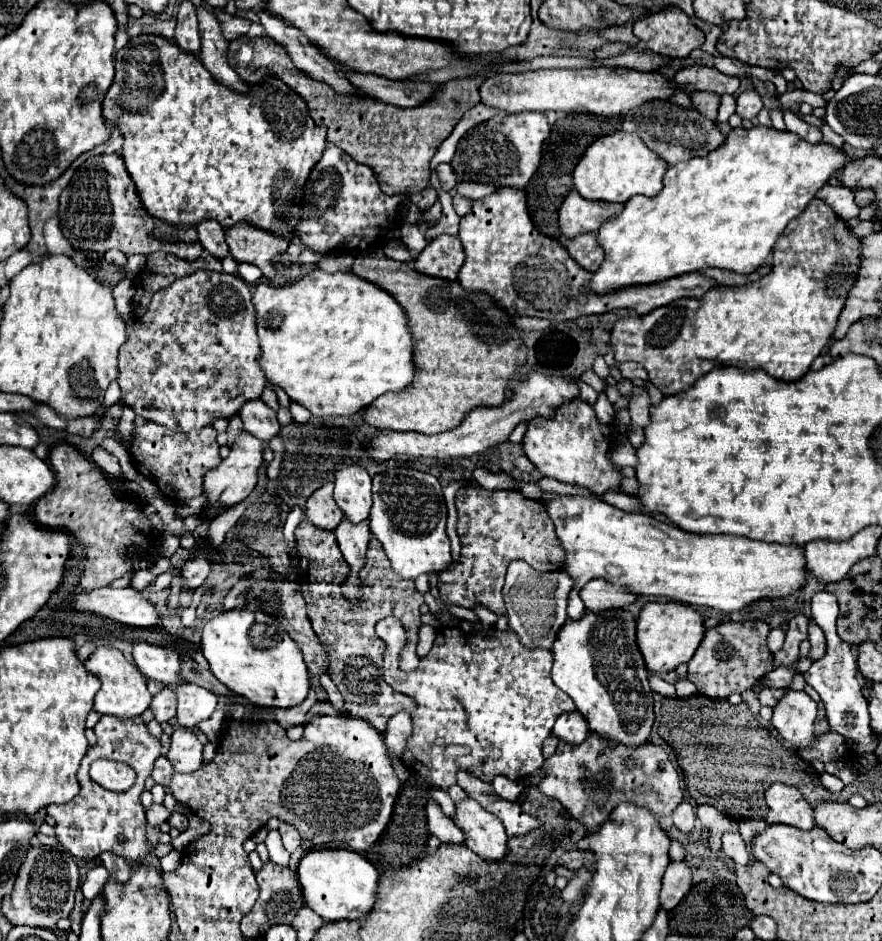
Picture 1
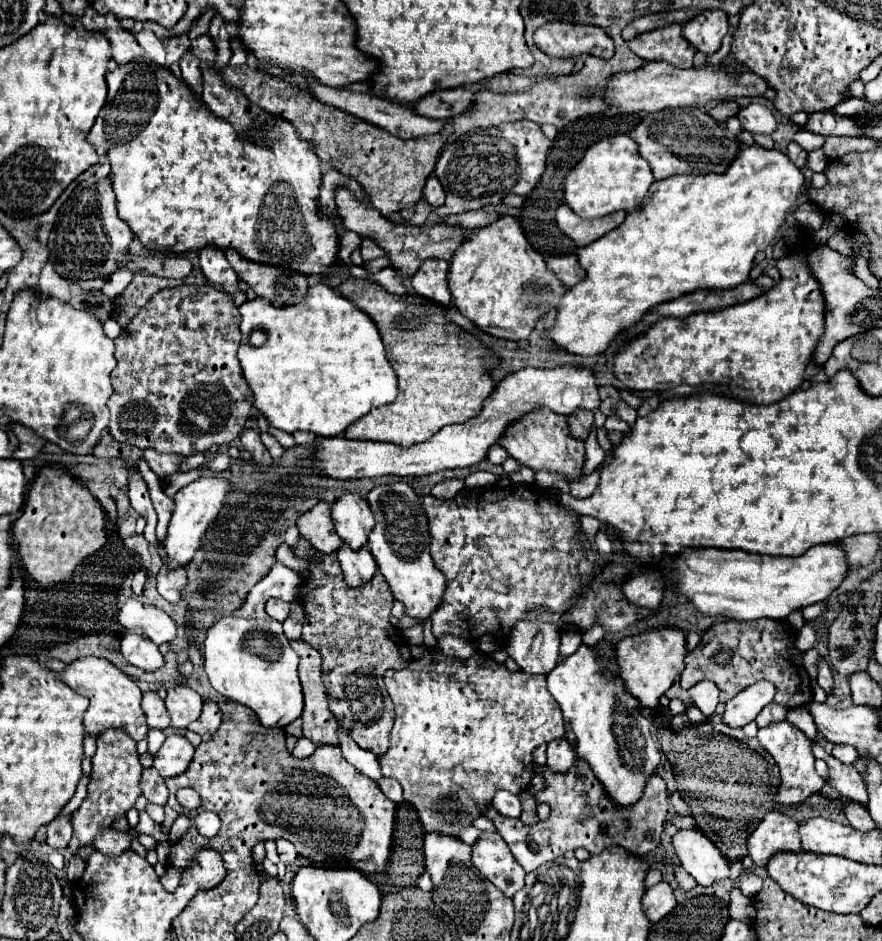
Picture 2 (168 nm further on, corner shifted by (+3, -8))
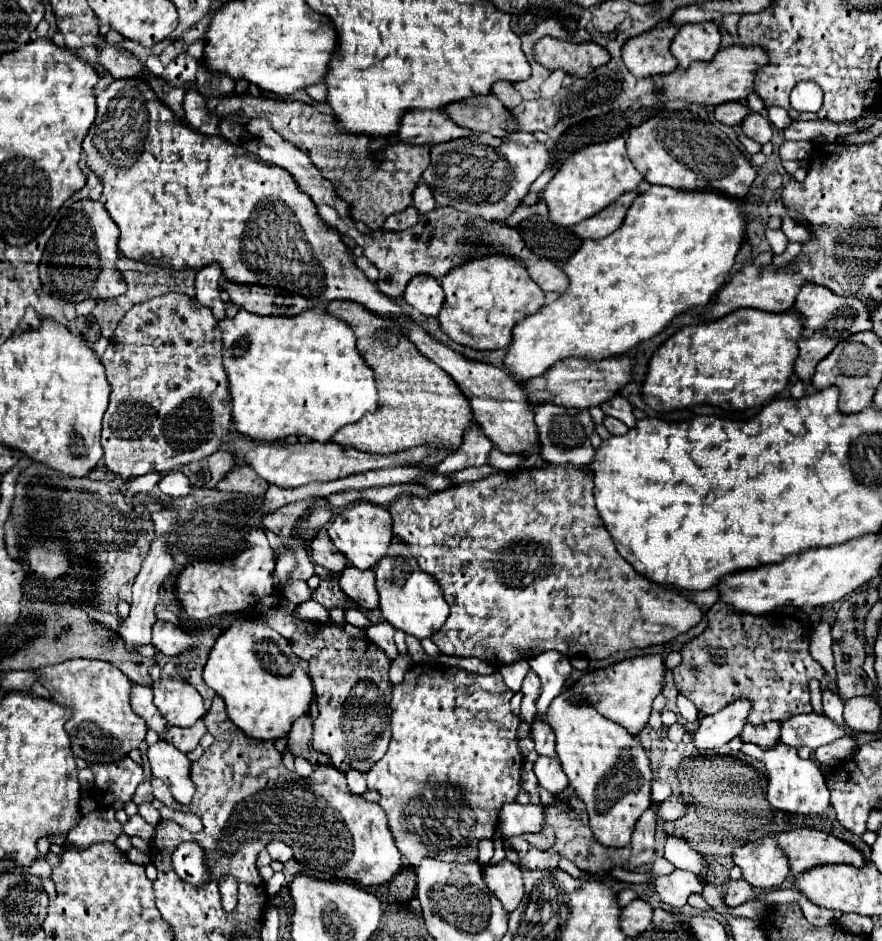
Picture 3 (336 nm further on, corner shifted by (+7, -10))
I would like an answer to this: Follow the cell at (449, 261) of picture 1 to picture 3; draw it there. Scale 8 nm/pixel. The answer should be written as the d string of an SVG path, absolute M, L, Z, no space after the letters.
M415 276L407 284L403 298L423 316L437 316L443 306L443 290L431 276Z

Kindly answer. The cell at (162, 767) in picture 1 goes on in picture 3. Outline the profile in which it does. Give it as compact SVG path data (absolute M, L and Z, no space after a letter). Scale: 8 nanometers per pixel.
M145 780L137 790L135 790L135 796L133 796L133 802L135 804L143 804L143 802L153 802L153 794L151 794L151 784Z

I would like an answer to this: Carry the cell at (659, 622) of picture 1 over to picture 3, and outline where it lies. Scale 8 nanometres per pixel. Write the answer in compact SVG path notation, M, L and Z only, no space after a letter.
M639 656L631 660L623 660L619 664L607 666L605 670L595 670L583 674L573 686L571 694L575 698L587 700L589 706L595 706L599 714L603 714L607 720L623 726L629 734L639 736L639 732L647 726L649 714L651 714L651 704L655 696L663 688L663 676L665 676L665 666L661 656Z

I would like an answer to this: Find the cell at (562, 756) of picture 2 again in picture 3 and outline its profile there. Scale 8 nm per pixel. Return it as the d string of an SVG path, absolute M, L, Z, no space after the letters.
M539 756L539 760L535 762L535 776L539 780L539 786L551 792L553 796L559 796L569 784L567 776L559 766L559 760L547 756Z

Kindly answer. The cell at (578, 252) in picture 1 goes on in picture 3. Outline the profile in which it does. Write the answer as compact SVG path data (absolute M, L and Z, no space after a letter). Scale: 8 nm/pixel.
M533 255L525 265L531 278L537 282L537 286L543 292L559 292L561 294L563 290L567 290L567 286L569 286L567 276L554 261Z

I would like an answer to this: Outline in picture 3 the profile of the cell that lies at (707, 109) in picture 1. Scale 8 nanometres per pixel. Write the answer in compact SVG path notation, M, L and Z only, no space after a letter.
M727 102L715 108L715 118L727 126L737 126L749 114L749 108L741 102Z

